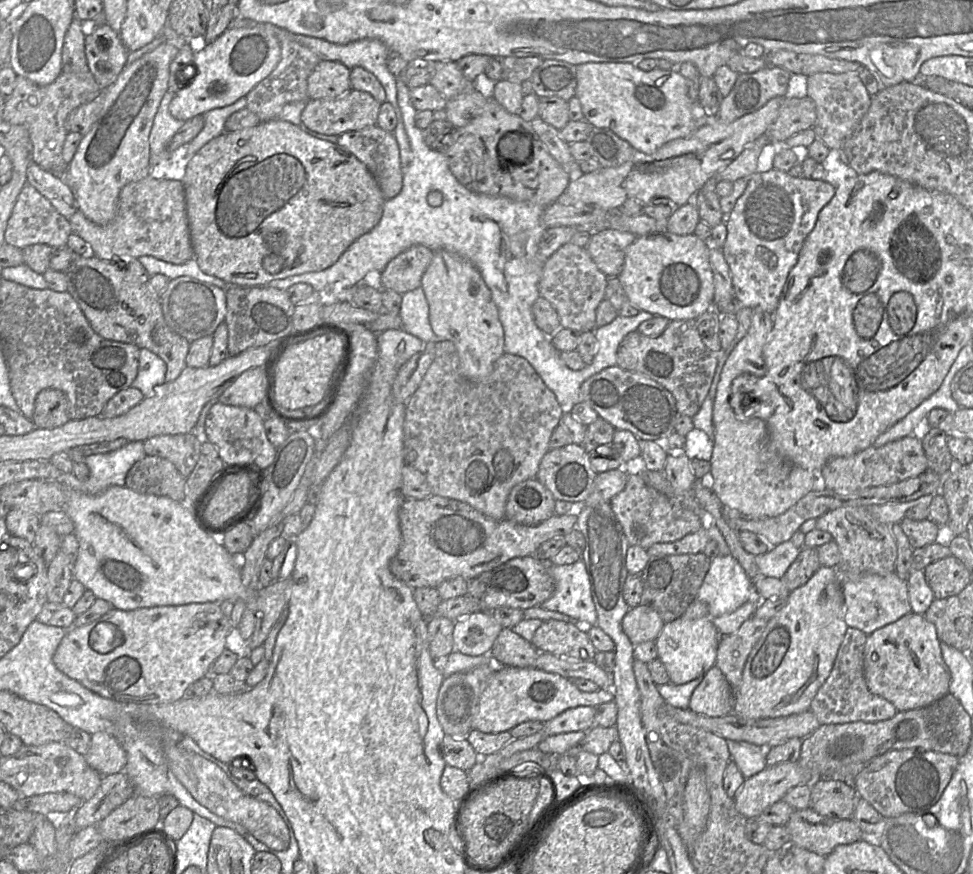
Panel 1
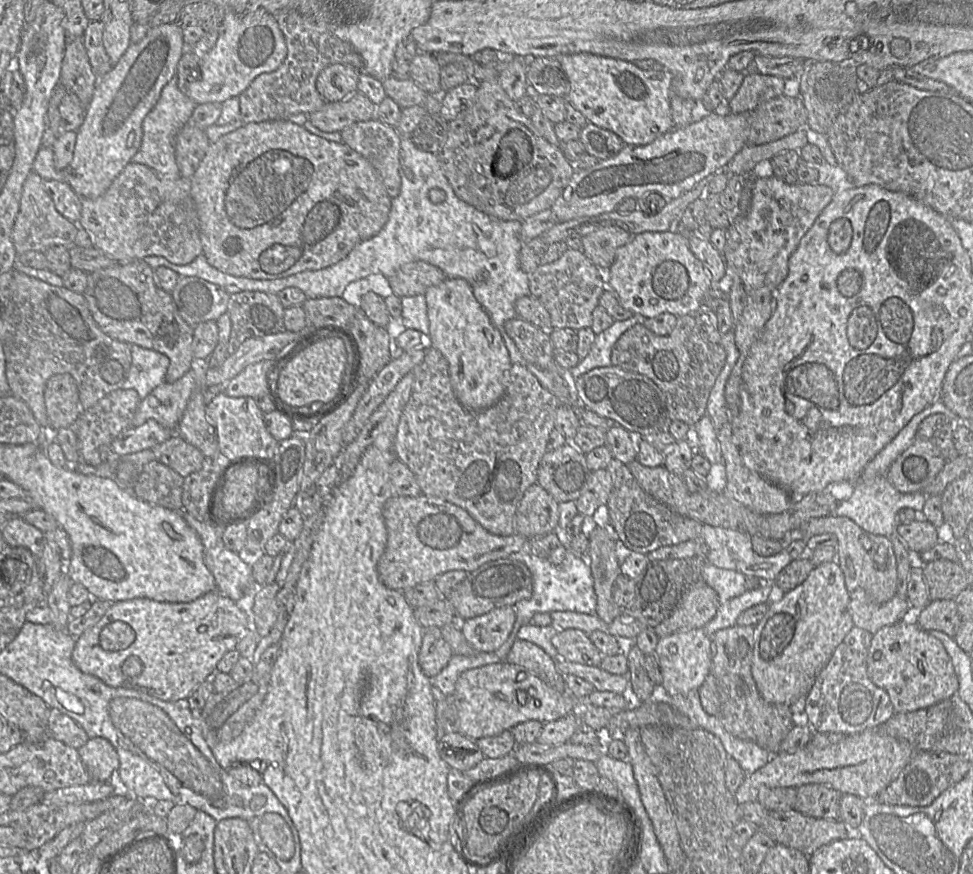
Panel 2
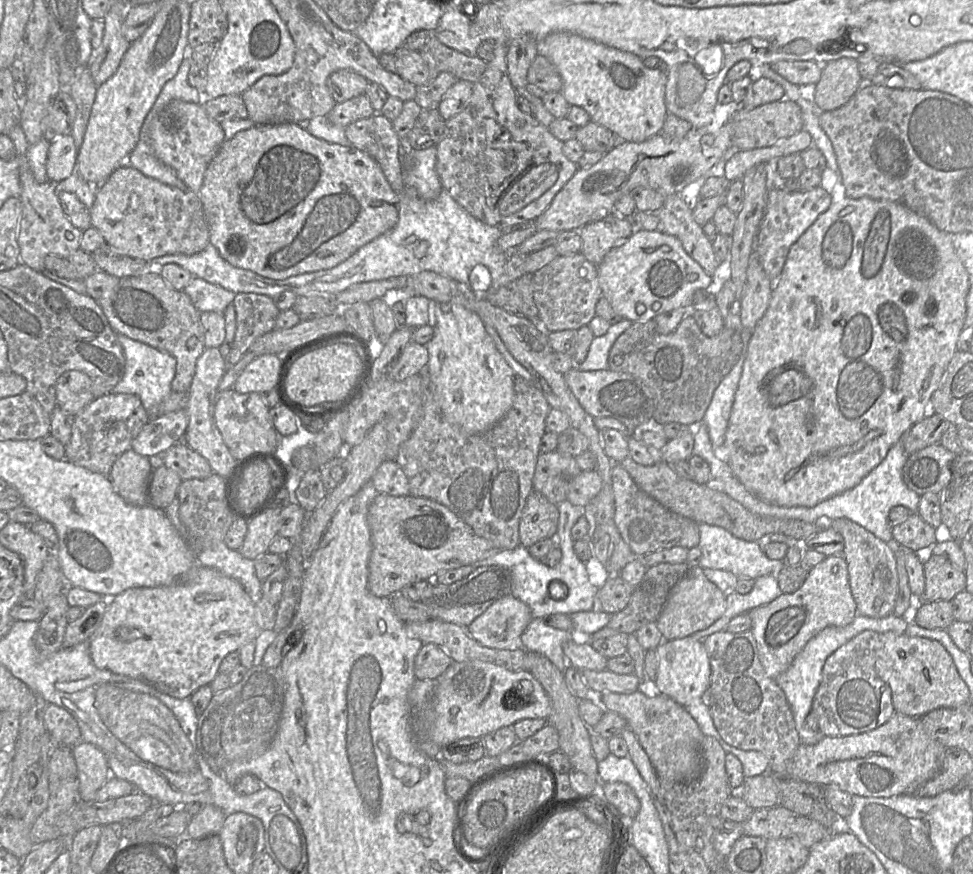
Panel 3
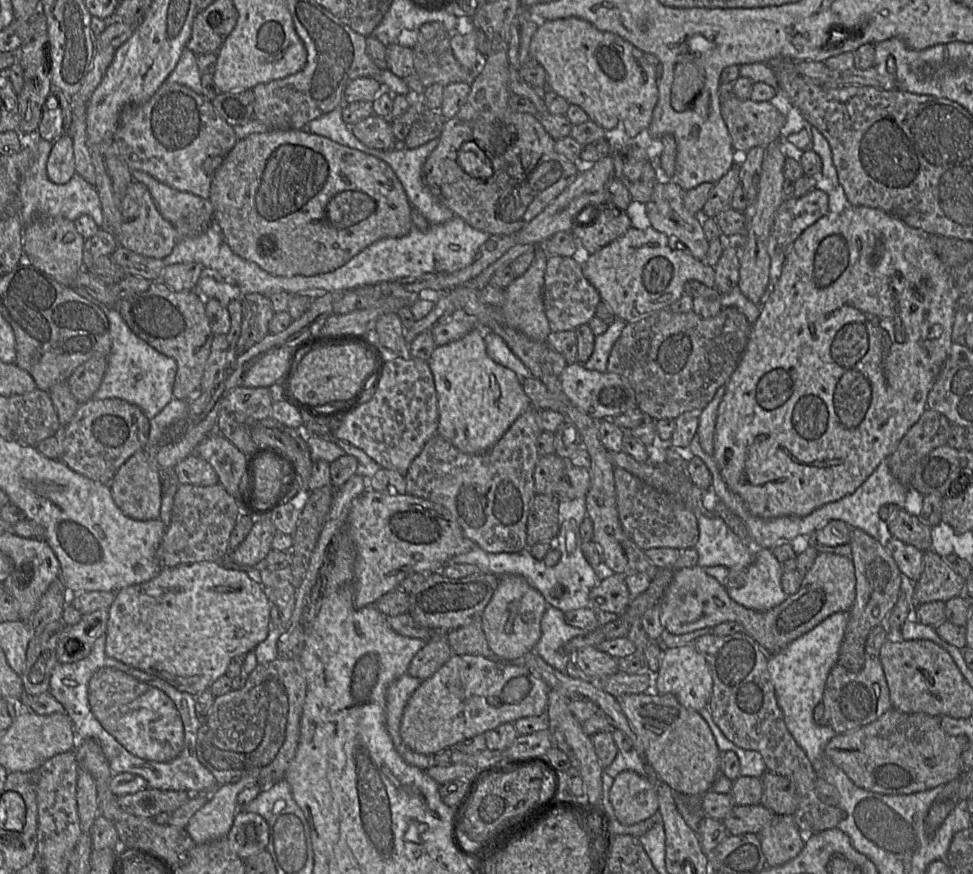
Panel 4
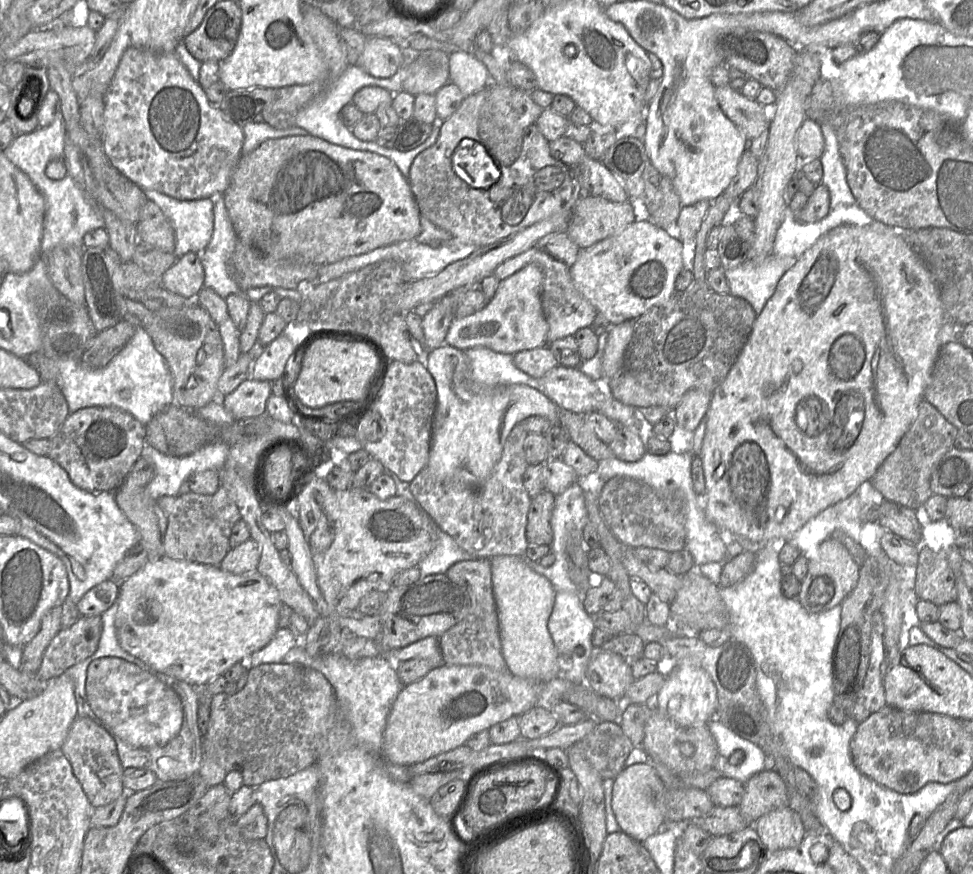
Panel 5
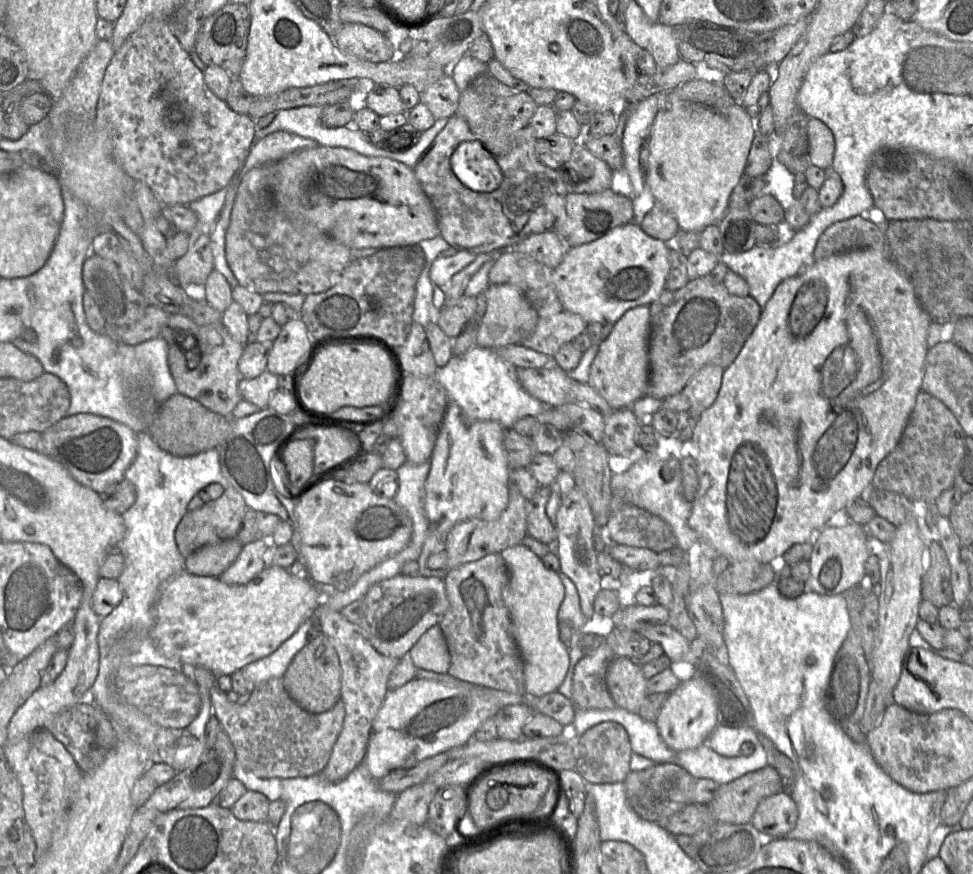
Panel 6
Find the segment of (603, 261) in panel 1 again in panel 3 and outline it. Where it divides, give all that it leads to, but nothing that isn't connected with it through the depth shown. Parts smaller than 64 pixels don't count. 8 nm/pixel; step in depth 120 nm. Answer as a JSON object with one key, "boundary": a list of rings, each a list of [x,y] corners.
{"boundary":[[[612,213],[600,221],[583,226],[578,231],[581,238],[580,253],[590,263],[598,265],[613,247],[629,238],[635,230],[630,218]]]}

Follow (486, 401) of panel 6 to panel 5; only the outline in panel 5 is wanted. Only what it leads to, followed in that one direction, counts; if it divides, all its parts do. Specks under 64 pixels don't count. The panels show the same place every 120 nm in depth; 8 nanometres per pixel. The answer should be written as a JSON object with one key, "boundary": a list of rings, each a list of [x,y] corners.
{"boundary":[[[486,347],[467,349],[465,354],[471,380],[479,386],[535,384],[530,375],[514,364],[513,355],[498,353]]]}

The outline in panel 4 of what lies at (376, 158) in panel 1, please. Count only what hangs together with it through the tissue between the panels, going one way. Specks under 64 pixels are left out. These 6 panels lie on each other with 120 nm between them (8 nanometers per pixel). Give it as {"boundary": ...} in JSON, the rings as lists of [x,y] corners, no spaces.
{"boundary":[[[372,114],[351,126],[354,136],[369,148],[390,151],[396,148],[391,120]]]}

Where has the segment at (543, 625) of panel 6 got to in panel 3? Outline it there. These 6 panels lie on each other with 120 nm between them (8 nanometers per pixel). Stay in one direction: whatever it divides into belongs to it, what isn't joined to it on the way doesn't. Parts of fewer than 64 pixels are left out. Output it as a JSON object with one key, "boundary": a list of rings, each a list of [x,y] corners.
{"boundary":[[[510,594],[489,606],[467,630],[485,647],[516,650],[522,648],[521,636],[532,619],[530,608]]]}

